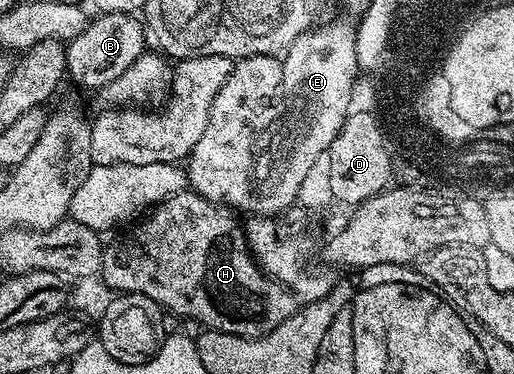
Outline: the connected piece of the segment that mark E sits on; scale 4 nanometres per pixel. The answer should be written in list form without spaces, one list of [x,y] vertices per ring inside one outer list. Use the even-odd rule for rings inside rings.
[[[327,22],[324,26],[316,25],[314,28],[306,30],[297,39],[295,45],[288,48],[282,56],[272,56],[270,54],[258,54],[250,59],[240,58],[231,67],[229,80],[217,92],[217,96],[211,105],[209,112],[209,124],[205,126],[205,133],[201,140],[191,150],[185,162],[185,178],[189,183],[190,189],[202,198],[208,198],[210,202],[219,202],[223,206],[230,206],[236,212],[247,214],[279,214],[286,206],[295,206],[297,202],[298,189],[305,181],[313,162],[317,156],[330,151],[333,140],[339,132],[343,130],[343,122],[346,121],[348,114],[352,113],[350,106],[350,93],[352,91],[352,75],[357,71],[357,64],[360,62],[355,47],[355,33],[357,26],[351,22]]]

